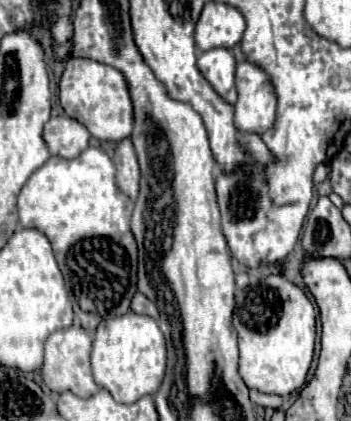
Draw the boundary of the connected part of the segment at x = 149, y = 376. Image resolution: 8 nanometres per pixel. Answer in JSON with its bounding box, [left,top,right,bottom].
[91,313,167,403]

